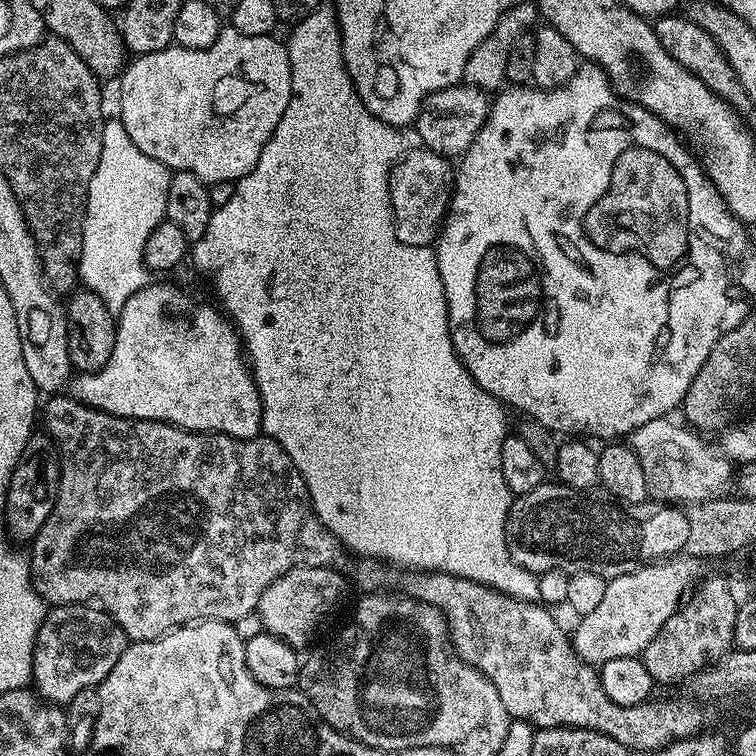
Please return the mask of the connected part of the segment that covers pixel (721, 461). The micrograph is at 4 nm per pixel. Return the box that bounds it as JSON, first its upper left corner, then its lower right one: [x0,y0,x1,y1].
[630,418,734,504]

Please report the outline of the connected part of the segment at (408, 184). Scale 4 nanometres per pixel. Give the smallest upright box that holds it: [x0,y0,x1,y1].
[392,150,454,246]

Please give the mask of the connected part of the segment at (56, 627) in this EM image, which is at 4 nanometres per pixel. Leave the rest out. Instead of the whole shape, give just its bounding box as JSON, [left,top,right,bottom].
[32,604,129,706]

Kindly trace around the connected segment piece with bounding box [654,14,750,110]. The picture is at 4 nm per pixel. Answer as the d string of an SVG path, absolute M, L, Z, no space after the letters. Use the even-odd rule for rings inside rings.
M669 14L655 17L654 27L664 49L679 64L686 66L686 70L690 70L690 74L699 78L716 96L727 100L737 110L749 107L750 101L743 85L740 84L740 76L734 72L734 66L730 66L720 44L702 26L688 19L687 15Z

